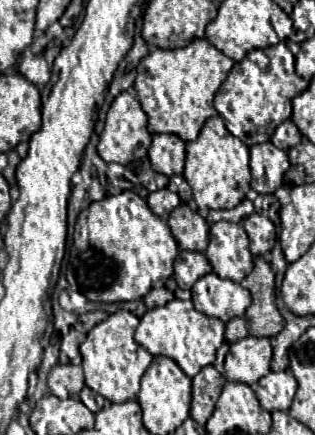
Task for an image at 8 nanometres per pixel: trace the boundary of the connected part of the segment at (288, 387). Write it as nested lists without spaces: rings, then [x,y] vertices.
[[[271,371],[267,377],[259,379],[257,385],[253,385],[253,391],[263,409],[287,411],[293,403],[297,381],[289,371],[279,371],[279,373]]]

